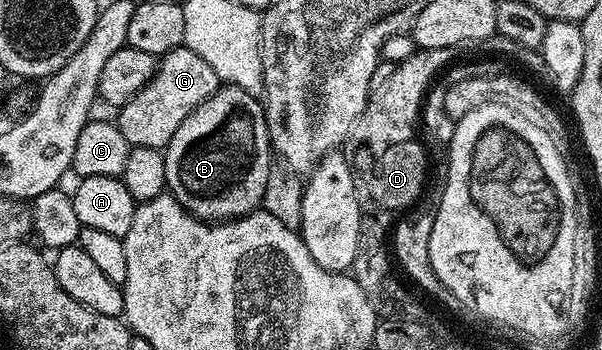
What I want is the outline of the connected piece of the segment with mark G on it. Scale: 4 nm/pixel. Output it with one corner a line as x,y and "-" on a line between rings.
187,47
172,49
157,62
153,78
125,105
120,106
115,123
123,131
123,139
132,147
151,147
164,150
171,135
179,131
179,123
195,111
219,87
215,71
195,51

